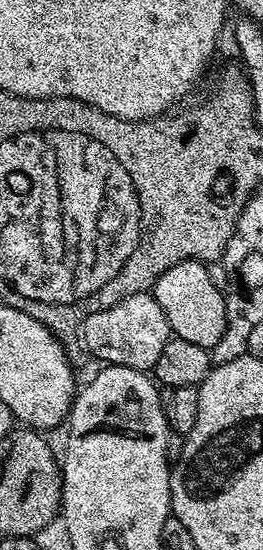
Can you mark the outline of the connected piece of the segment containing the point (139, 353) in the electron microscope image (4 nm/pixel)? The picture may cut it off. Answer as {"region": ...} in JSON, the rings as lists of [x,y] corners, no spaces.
{"region":[[[151,293],[132,295],[119,301],[119,305],[111,305],[111,309],[91,313],[79,332],[80,342],[92,358],[94,355],[95,358],[102,359],[102,364],[130,367],[143,372],[148,372],[157,364],[159,353],[163,353],[163,345],[167,345],[170,338],[167,317]]]}

